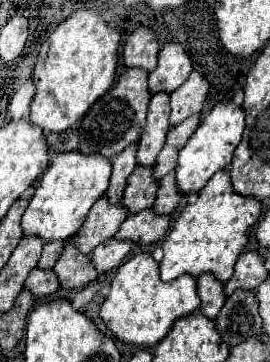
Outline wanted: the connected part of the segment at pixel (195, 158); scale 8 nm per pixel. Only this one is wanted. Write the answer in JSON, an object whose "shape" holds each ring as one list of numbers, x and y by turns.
{"shape":[[233,99,219,101,201,121,193,137,187,141,187,145,179,151,179,163,177,163,177,187,181,193,193,193,201,191,207,181,219,171,225,169,231,163,233,151,239,145,241,133,245,127,245,113,241,105,235,105]]}

